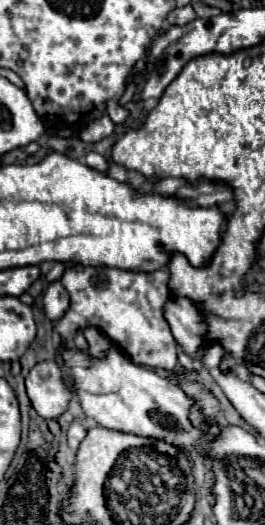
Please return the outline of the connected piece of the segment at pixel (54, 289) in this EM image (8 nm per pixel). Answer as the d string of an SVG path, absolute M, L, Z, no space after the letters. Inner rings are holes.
M54 281L54 283L48 285L42 301L44 301L44 313L52 321L58 321L66 313L68 305L70 305L68 291L62 287L60 281Z

